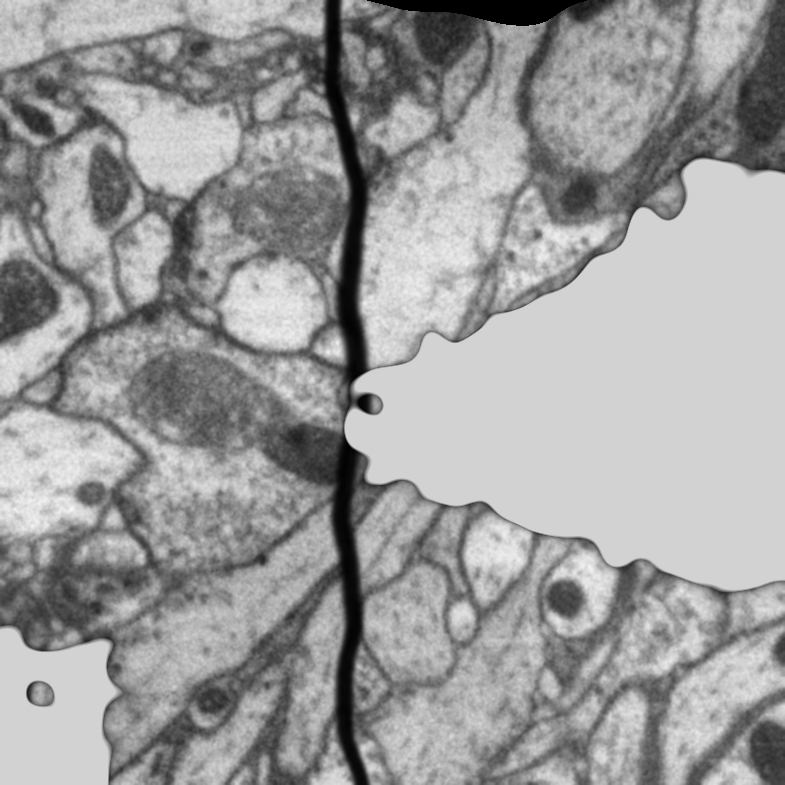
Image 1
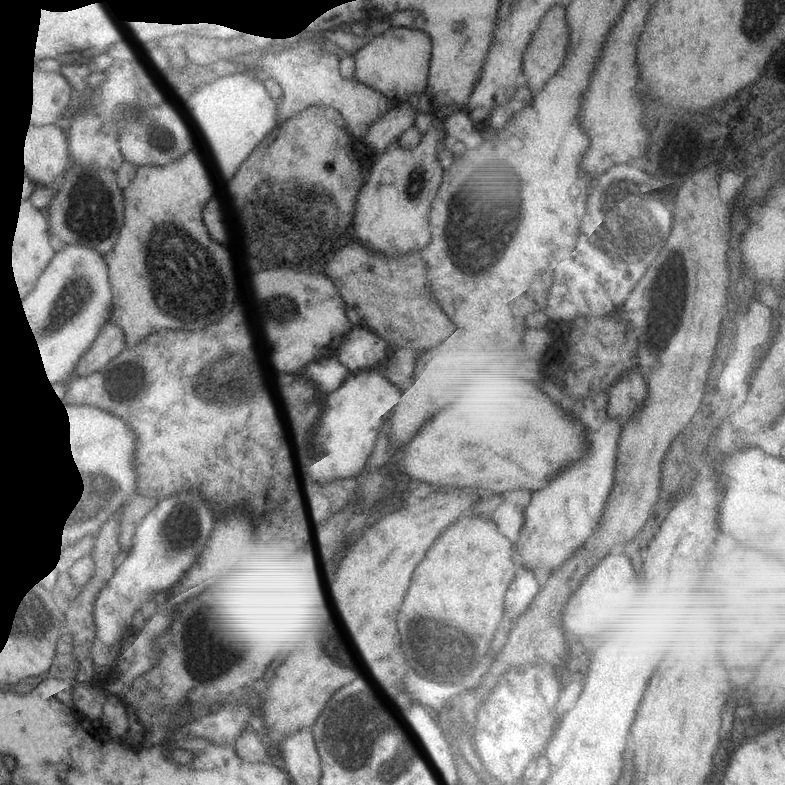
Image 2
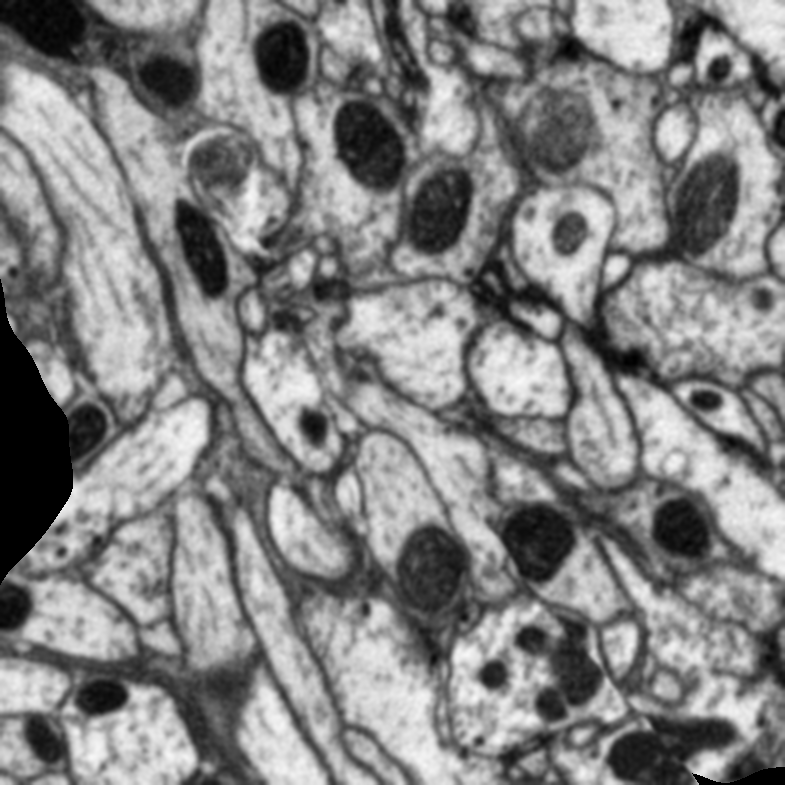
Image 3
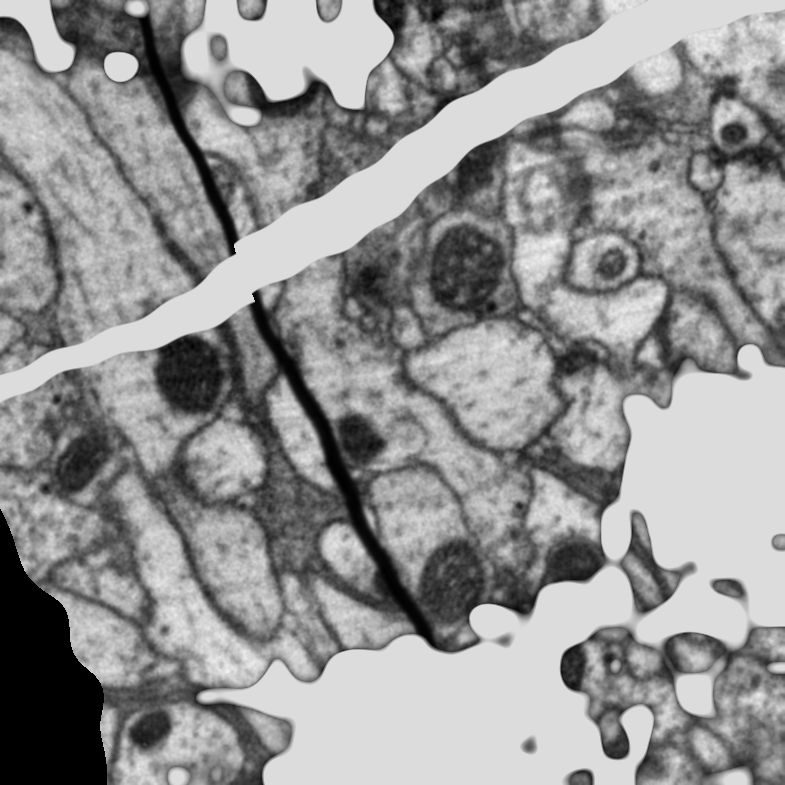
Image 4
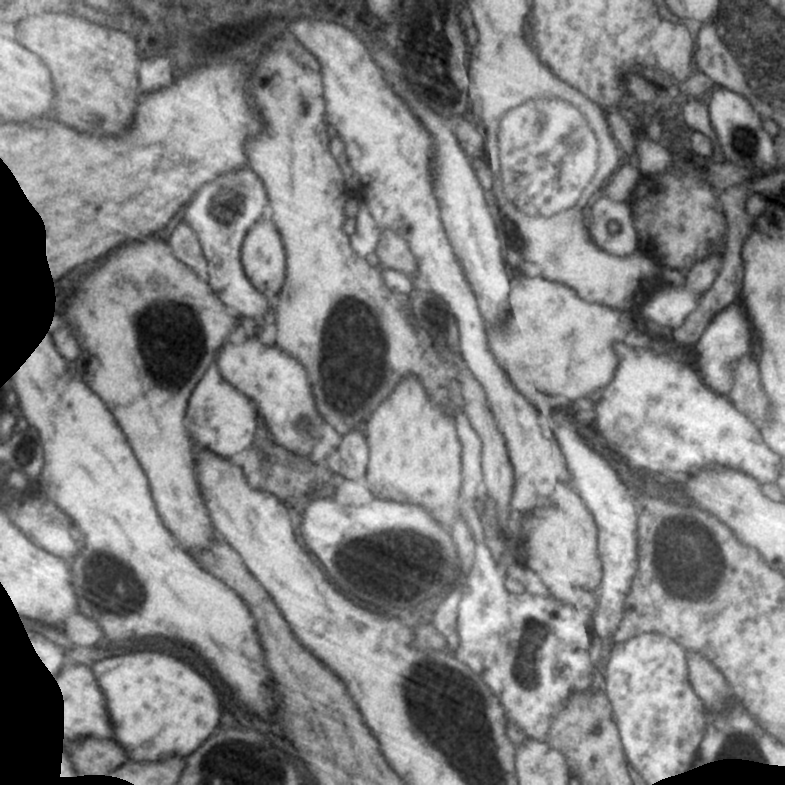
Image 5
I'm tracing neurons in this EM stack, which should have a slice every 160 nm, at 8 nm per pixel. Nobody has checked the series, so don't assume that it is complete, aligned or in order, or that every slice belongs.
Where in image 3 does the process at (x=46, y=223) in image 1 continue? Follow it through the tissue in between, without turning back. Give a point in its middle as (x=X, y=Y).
(x=727, y=185)

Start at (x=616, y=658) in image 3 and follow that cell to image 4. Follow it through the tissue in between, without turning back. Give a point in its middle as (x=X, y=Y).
(x=646, y=654)

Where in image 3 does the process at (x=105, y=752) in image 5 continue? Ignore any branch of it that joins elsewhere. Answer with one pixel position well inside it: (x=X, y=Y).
(x=26, y=747)

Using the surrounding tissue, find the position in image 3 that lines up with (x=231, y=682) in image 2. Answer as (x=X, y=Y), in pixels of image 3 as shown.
(x=674, y=576)

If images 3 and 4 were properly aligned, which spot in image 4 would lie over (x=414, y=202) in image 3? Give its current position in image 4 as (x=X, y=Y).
(x=448, y=254)

